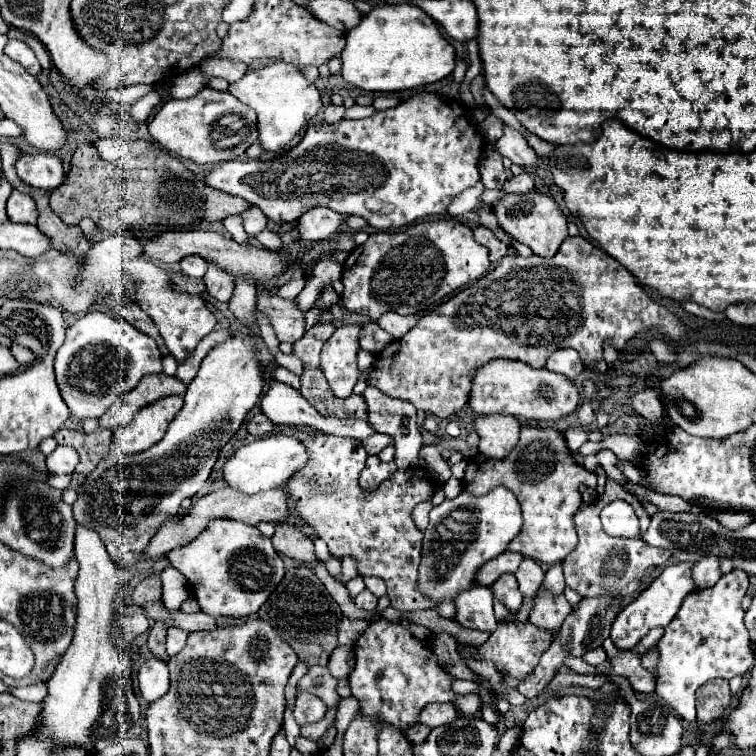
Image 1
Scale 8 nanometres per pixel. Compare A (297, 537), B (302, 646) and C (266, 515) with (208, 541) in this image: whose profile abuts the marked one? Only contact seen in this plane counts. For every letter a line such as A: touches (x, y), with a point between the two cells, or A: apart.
A: touches (274, 548)
B: touches (273, 589)
C: touches (206, 526)

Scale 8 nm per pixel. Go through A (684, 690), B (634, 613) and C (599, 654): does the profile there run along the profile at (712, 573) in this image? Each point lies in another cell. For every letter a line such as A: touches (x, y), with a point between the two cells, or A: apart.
A: touches (710, 586)
B: touches (691, 576)
C: apart

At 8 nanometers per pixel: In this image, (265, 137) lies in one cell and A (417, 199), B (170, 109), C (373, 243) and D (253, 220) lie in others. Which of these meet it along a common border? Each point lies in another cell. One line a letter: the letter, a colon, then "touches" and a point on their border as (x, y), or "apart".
A: touches (308, 124)
B: touches (248, 107)
C: apart
D: apart

